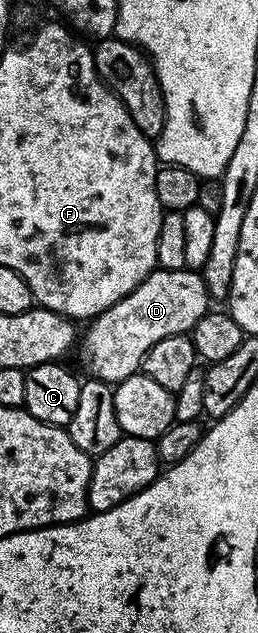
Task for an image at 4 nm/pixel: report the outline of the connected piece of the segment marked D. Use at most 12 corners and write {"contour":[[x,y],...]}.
{"contour":[[158,268],[80,336],[117,386],[211,304],[201,271]]}

